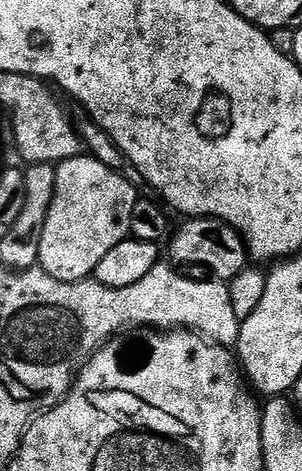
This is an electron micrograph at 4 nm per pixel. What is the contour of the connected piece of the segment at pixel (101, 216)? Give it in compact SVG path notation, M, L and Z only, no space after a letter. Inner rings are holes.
M80 153L55 167L55 188L43 231L39 234L38 266L57 281L79 283L95 274L101 257L131 233L137 189L121 173Z

